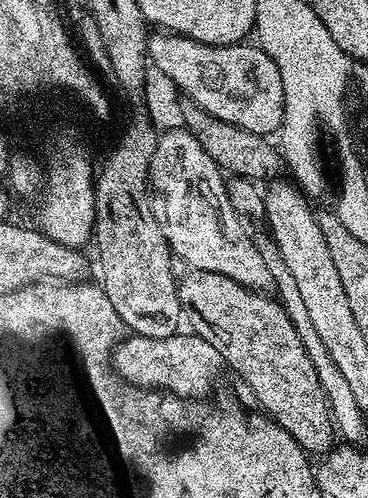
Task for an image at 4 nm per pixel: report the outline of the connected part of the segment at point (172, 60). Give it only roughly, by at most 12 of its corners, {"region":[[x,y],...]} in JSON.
{"region":[[152,33],[149,64],[244,131],[281,130],[284,83],[254,43]]}

